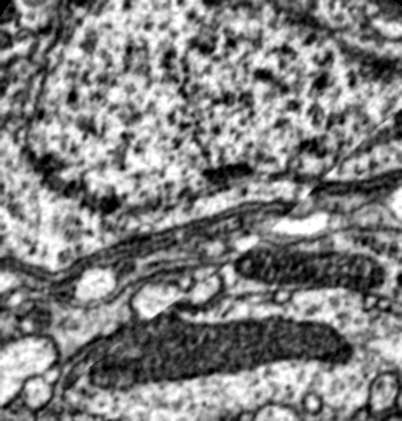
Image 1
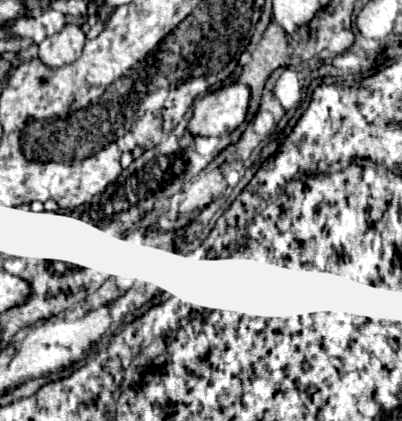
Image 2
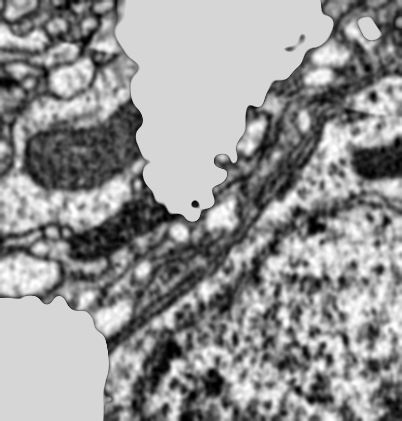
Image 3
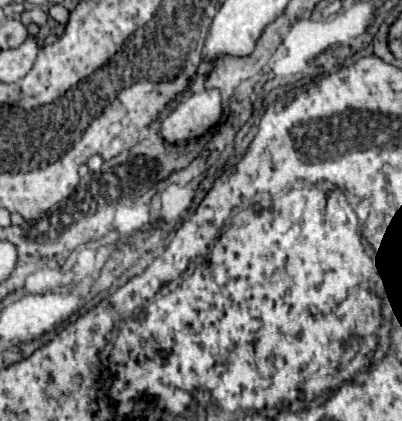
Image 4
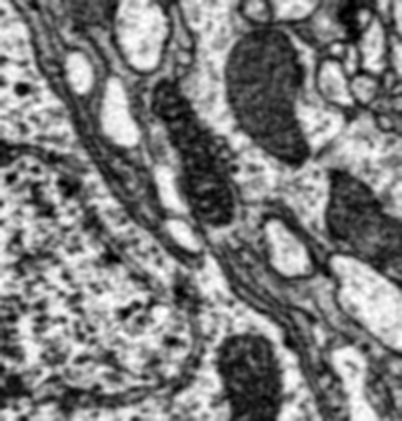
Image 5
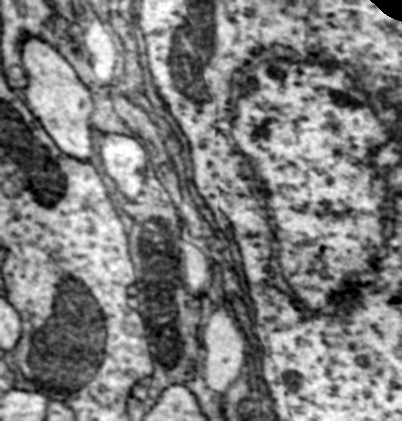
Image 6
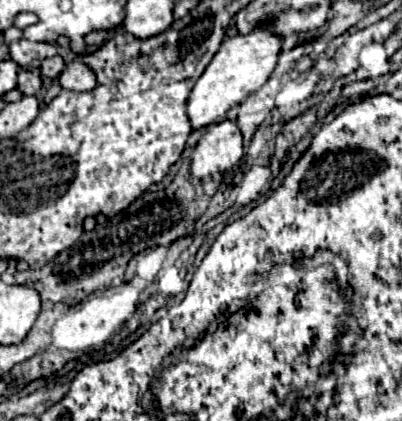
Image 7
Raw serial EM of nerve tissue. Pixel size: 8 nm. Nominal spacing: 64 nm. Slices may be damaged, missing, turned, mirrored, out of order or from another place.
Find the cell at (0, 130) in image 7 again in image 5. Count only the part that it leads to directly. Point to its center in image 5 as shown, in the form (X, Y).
(333, 84)

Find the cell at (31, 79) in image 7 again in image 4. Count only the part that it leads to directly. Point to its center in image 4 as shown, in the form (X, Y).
(11, 35)

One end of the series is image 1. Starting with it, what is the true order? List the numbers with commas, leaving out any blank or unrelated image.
1, 2, 3, 4, 5, 6, 7

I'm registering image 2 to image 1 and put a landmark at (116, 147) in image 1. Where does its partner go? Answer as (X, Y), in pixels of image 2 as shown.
(335, 221)

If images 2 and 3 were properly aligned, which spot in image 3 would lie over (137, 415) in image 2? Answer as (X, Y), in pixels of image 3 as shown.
(157, 401)

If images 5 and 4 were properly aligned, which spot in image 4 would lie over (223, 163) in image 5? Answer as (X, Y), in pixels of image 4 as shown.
(104, 168)

